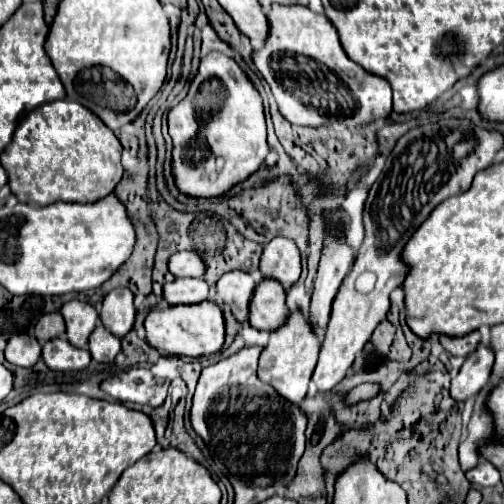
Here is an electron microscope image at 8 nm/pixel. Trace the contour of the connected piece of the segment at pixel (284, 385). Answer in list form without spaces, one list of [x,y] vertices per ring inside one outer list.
[[[290,310],[288,318],[284,320],[284,326],[280,326],[280,330],[270,332],[268,346],[262,350],[260,356],[258,376],[262,382],[272,384],[280,396],[294,404],[300,404],[308,392],[308,382],[318,360],[318,350],[320,340],[316,330],[312,330],[308,322],[308,314],[302,310]]]

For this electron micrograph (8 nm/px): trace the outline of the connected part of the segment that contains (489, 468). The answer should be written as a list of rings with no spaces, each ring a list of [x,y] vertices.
[[[482,460],[476,468],[466,472],[466,478],[478,486],[496,486],[500,482],[500,472],[490,462]]]

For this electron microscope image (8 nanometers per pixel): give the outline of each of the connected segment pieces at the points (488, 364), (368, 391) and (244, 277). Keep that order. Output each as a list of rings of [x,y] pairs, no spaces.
[[[484,342],[464,360],[456,378],[452,378],[450,394],[454,400],[466,400],[480,392],[492,374],[492,348]]]
[[[376,384],[356,386],[356,388],[346,396],[346,402],[348,402],[348,404],[356,404],[356,402],[360,402],[360,400],[368,400],[368,398],[376,396],[378,390],[380,390],[380,386],[376,386]]]
[[[232,270],[232,272],[226,272],[216,282],[216,294],[222,298],[226,306],[232,308],[238,320],[244,320],[248,316],[248,302],[254,286],[256,286],[256,280],[248,272]]]

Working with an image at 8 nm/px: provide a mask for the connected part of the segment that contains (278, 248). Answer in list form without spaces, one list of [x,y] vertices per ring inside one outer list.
[[[272,238],[264,246],[260,272],[264,278],[274,278],[282,284],[294,284],[302,272],[300,250],[290,238]]]

